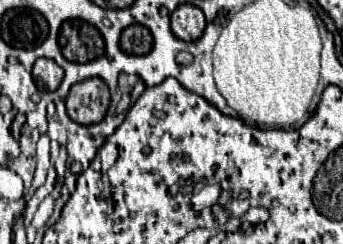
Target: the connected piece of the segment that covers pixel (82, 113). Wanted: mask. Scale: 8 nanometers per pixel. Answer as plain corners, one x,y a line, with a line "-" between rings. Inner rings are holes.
87,78
71,86
65,106
67,114
77,124
97,124
109,108
109,88
101,78

